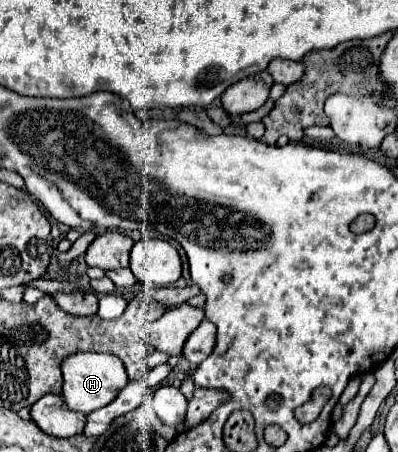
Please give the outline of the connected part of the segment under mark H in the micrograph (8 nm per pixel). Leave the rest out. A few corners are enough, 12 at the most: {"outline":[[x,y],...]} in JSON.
{"outline":[[109,353],[63,361],[63,399],[89,415],[129,383]]}

